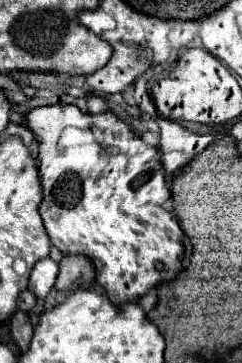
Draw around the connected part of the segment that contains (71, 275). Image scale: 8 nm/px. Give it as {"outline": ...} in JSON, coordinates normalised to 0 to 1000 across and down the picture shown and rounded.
{"outline":[[[264,702],[240,736],[248,747],[223,785],[240,802],[289,802],[322,785],[364,785],[388,769],[397,747],[380,719],[347,702]]]}

